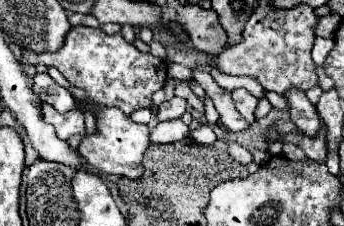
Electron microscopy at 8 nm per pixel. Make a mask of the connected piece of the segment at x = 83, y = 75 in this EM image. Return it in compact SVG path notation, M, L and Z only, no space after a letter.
M73 26L63 46L57 52L31 52L23 50L21 54L23 64L45 64L57 68L67 80L75 86L85 88L87 94L103 104L103 106L117 106L127 116L143 106L151 104L151 96L165 86L167 80L167 64L153 54L137 50L133 44L125 42L121 34L105 34L103 30L87 28L87 26Z

